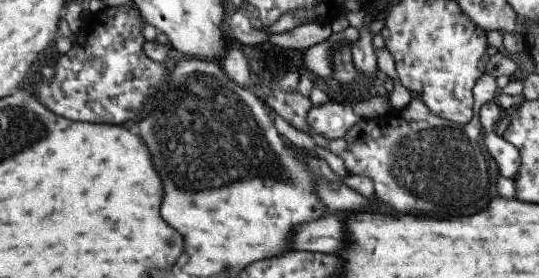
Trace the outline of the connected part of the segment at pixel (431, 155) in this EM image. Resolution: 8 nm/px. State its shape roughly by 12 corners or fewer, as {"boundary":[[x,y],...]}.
{"boundary":[[419,96],[340,139],[307,126],[311,99],[264,102],[403,214],[477,214],[495,192],[480,108],[467,124]]}

